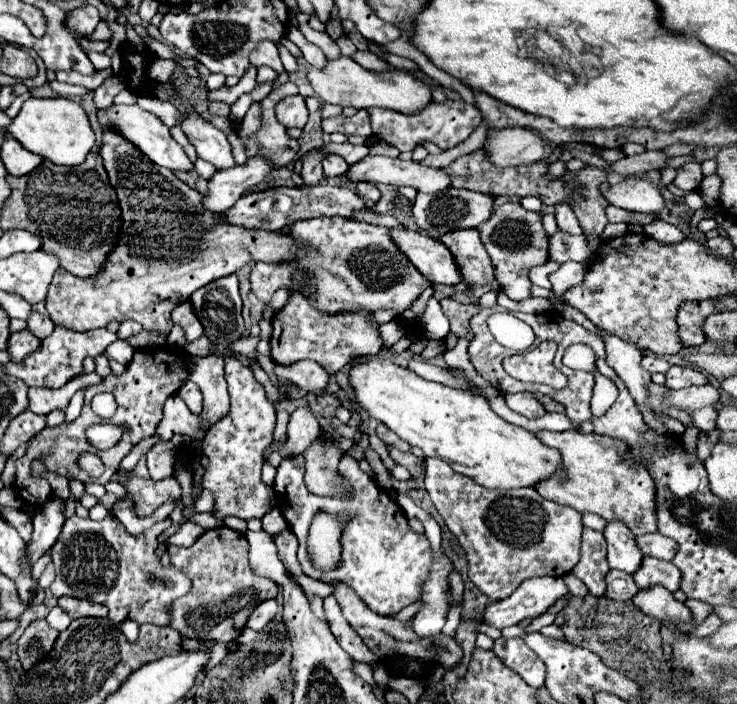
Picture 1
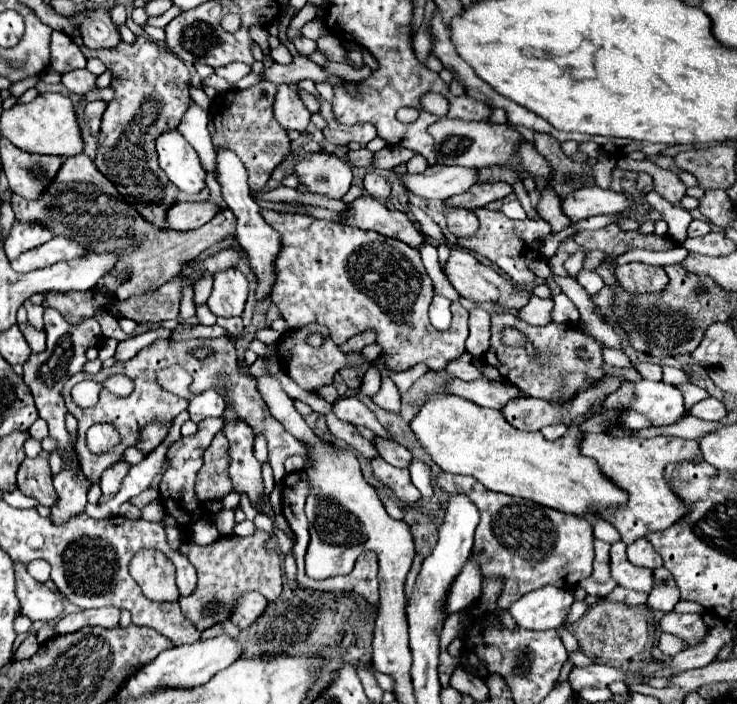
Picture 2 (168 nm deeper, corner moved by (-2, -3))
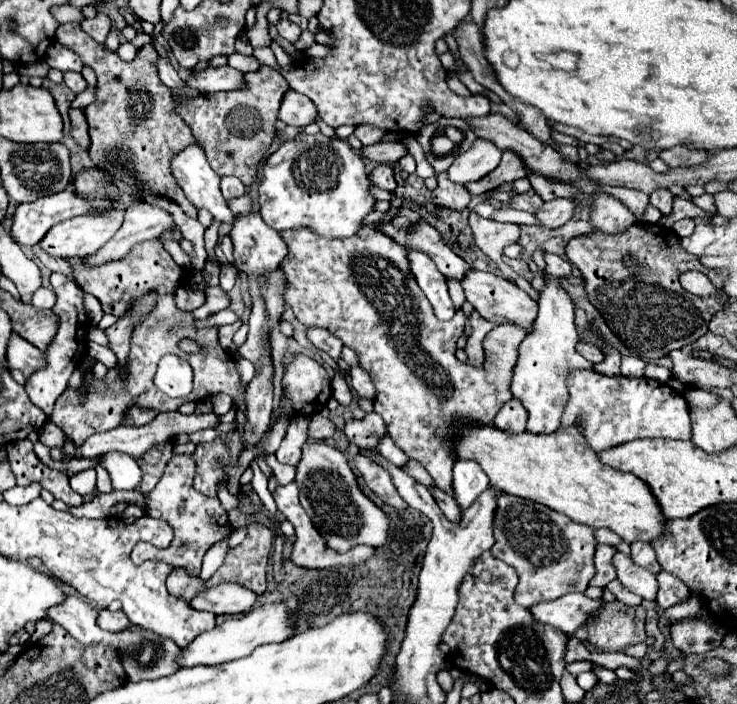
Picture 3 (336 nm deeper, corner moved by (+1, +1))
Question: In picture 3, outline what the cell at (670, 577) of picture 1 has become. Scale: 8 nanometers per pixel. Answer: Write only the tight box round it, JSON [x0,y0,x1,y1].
[656,571,690,609]

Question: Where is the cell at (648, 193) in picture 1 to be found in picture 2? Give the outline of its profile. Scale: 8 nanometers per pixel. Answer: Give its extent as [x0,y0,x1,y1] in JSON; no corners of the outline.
[561,187,637,221]

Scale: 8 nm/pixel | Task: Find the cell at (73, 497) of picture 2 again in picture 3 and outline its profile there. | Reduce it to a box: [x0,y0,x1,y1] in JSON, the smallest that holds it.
[24,273,90,417]

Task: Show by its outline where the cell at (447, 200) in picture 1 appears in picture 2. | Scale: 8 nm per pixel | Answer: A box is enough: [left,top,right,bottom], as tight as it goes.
[445,183,513,211]

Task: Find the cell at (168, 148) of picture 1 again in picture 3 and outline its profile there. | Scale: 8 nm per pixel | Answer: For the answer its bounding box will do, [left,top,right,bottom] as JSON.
[172,145,234,225]

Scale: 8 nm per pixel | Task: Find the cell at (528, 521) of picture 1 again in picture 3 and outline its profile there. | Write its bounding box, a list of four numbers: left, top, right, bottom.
[492,495,594,607]

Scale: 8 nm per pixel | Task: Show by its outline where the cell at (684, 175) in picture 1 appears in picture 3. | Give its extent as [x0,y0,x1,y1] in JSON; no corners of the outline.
[650,189,674,217]

